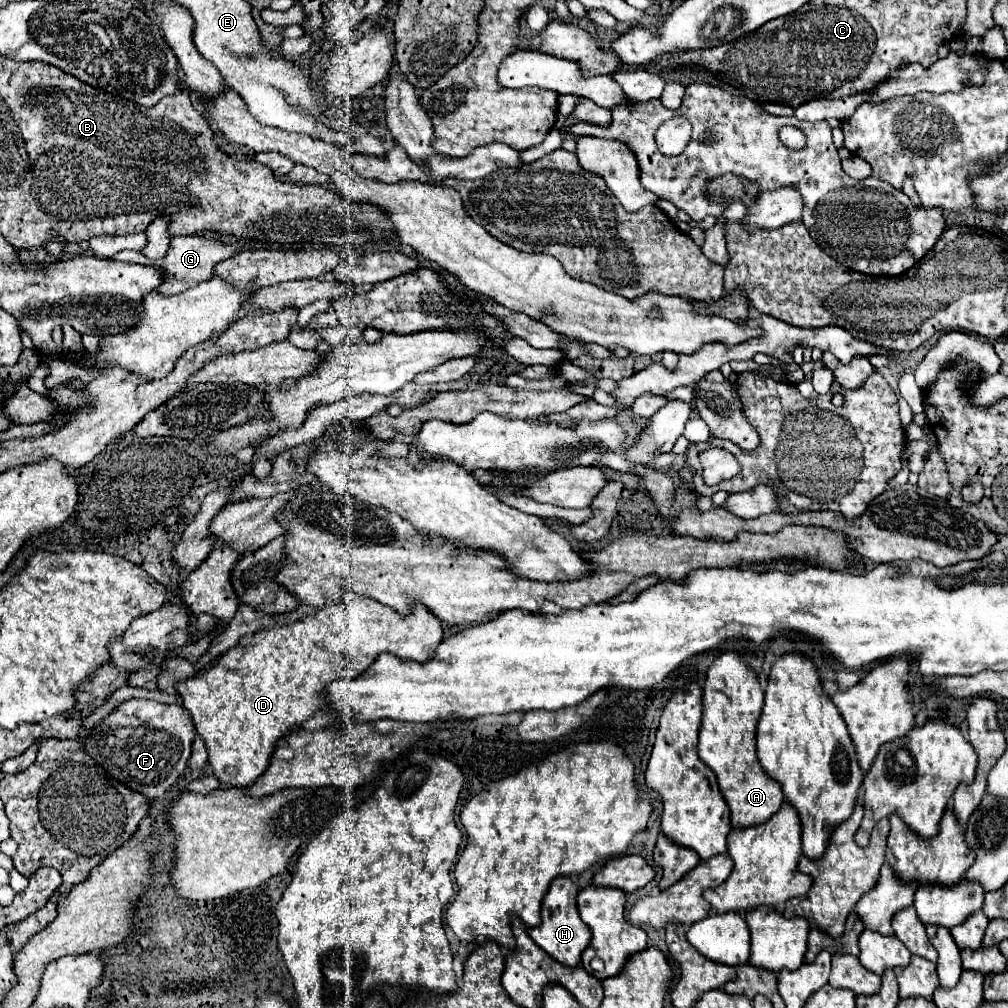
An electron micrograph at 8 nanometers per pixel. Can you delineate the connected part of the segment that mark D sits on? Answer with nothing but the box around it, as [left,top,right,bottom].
[176,591,442,787]

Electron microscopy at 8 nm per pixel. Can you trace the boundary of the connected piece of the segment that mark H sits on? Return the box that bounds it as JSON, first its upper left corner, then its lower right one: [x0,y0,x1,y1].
[528,877,590,967]

